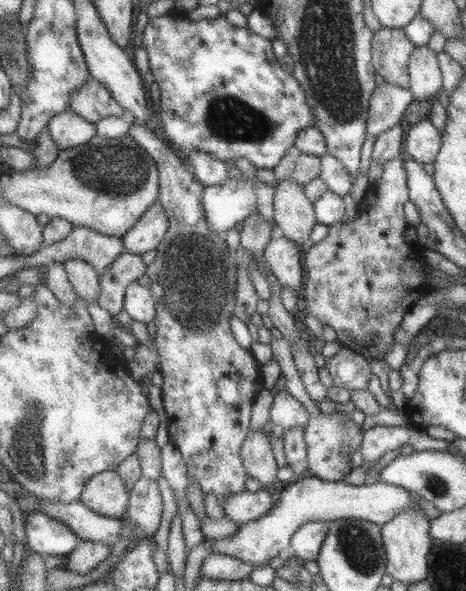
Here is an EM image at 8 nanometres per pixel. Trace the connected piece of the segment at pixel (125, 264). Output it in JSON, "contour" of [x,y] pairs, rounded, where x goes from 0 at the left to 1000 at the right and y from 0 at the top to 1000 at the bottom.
{"contour":[[[273,425],[238,450],[234,460],[219,464],[219,492],[210,514],[240,535],[270,523],[270,508],[279,484],[315,467],[320,448],[307,443],[307,431]]]}

